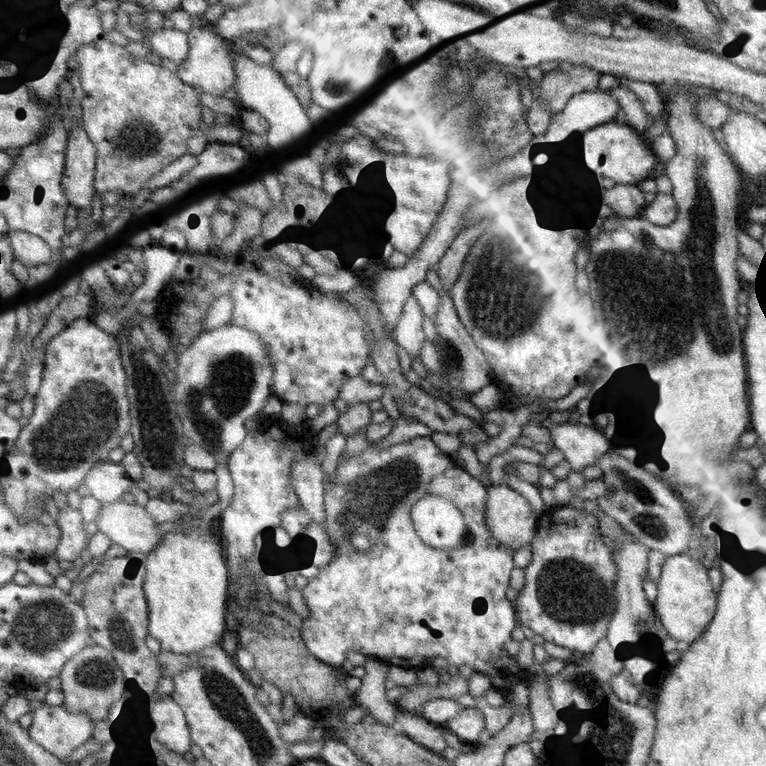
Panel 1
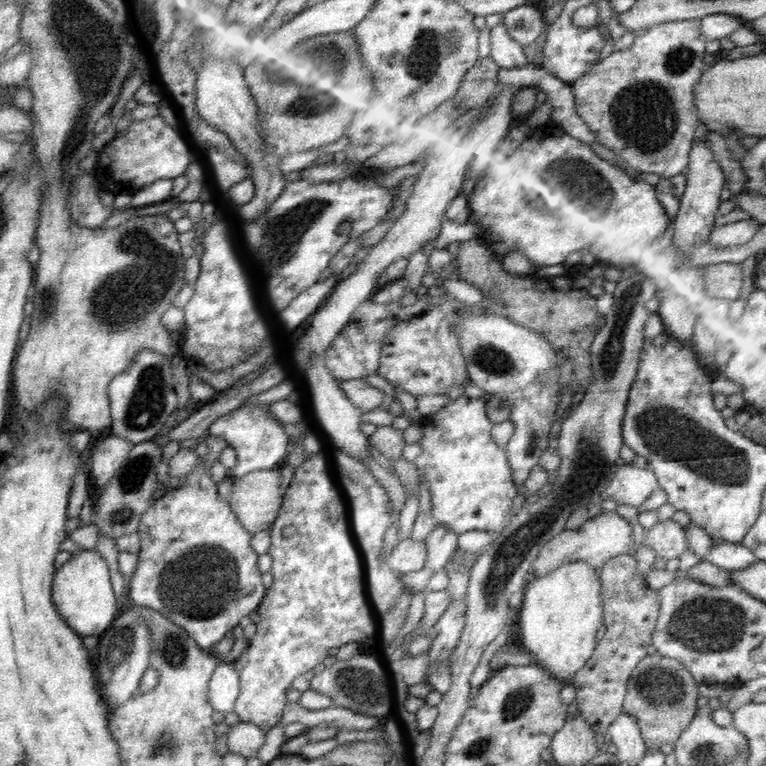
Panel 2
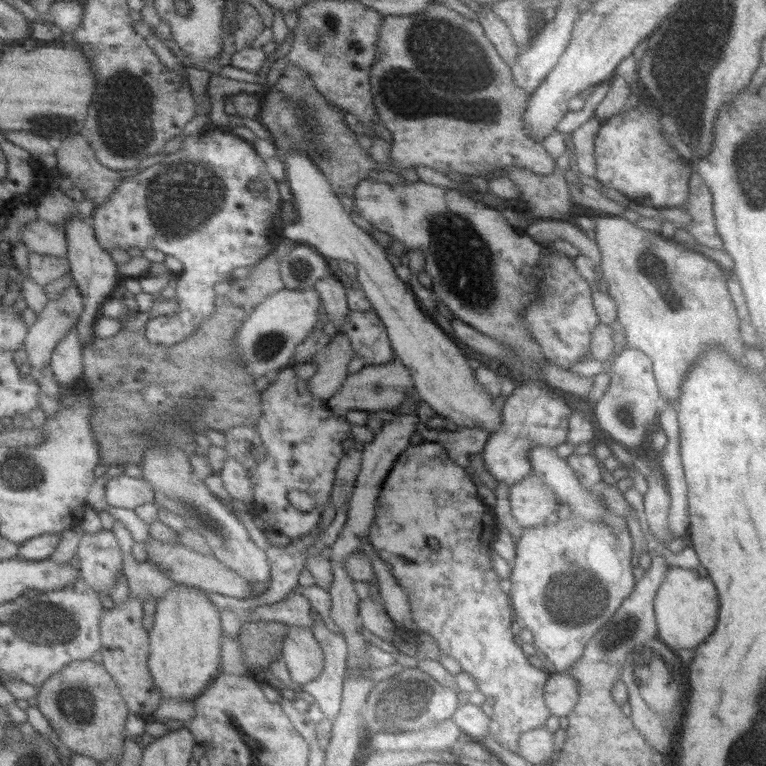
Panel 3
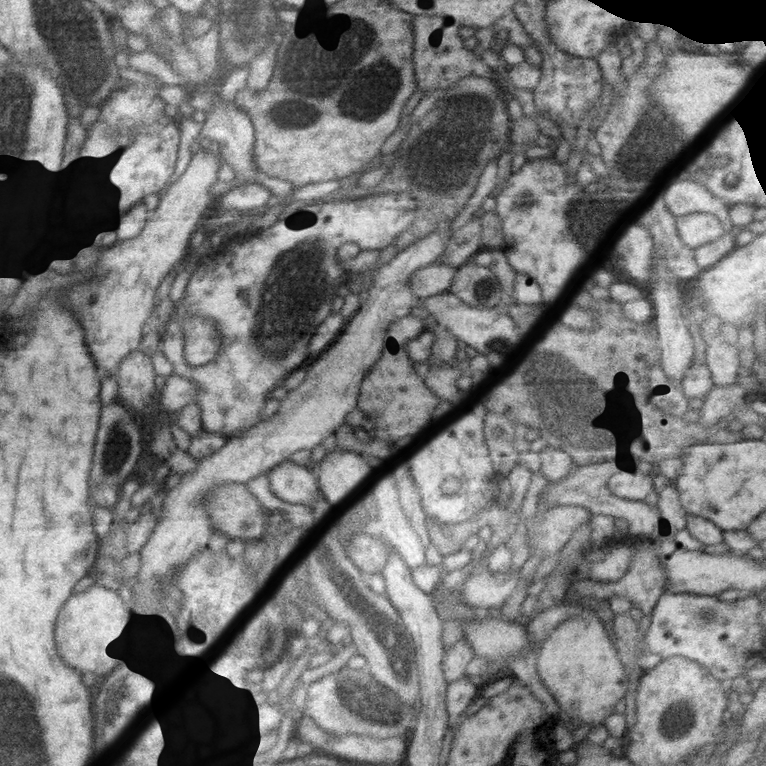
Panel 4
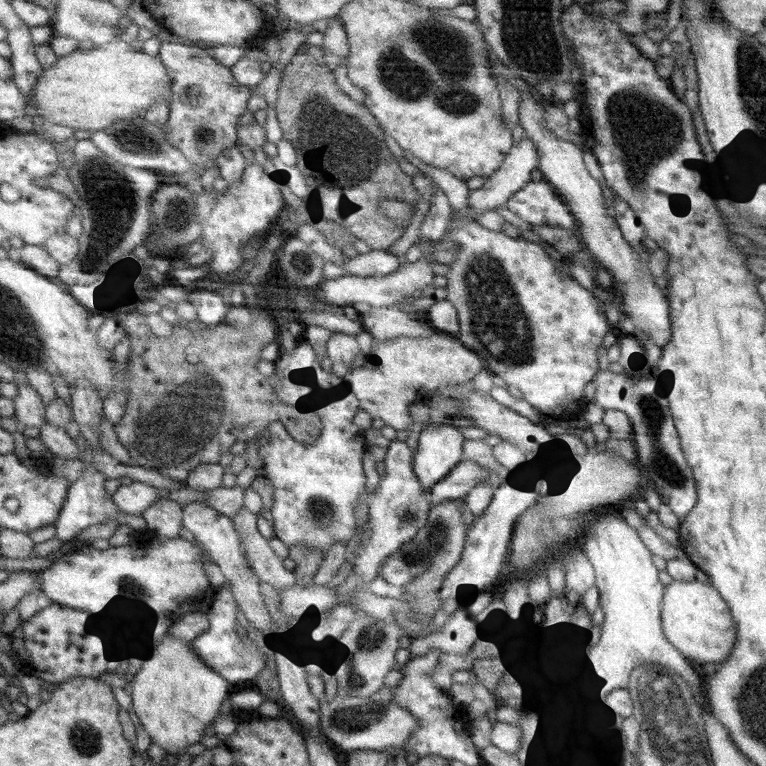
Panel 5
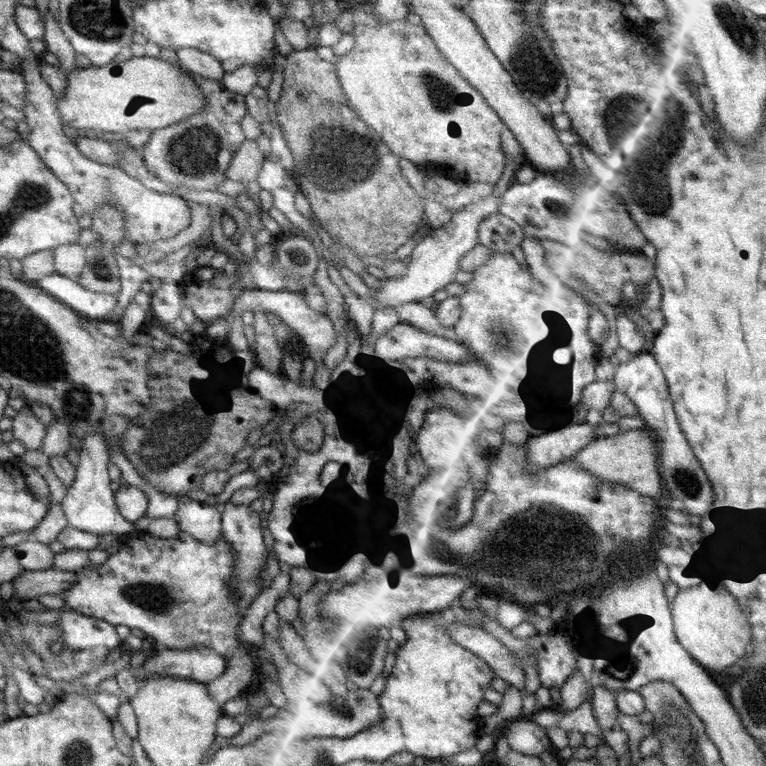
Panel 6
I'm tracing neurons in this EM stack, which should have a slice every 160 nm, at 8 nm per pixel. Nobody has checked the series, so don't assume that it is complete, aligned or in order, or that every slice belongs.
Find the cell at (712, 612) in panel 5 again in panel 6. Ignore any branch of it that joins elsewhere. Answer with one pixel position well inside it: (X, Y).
(709, 624)

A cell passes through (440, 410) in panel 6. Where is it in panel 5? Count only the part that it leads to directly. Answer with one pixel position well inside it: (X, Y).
(440, 444)

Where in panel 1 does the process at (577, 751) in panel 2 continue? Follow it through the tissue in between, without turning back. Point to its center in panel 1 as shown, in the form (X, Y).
(169, 725)

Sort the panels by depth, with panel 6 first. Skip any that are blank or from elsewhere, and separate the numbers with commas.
6, 5, 4, 3, 2, 1

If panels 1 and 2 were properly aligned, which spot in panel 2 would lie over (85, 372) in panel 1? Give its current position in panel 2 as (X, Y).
(663, 378)

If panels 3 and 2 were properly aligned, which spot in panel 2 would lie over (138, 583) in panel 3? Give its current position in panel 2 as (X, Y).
(610, 581)

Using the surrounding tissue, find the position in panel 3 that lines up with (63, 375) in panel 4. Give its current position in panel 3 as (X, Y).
(705, 372)

